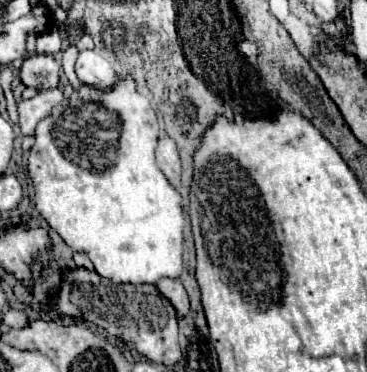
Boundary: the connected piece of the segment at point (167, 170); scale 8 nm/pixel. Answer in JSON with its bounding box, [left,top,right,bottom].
[157,136,181,188]

